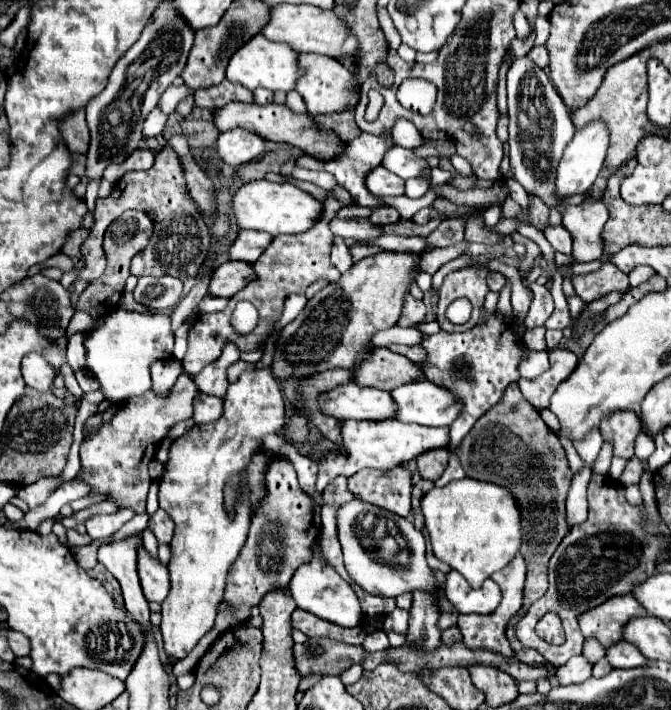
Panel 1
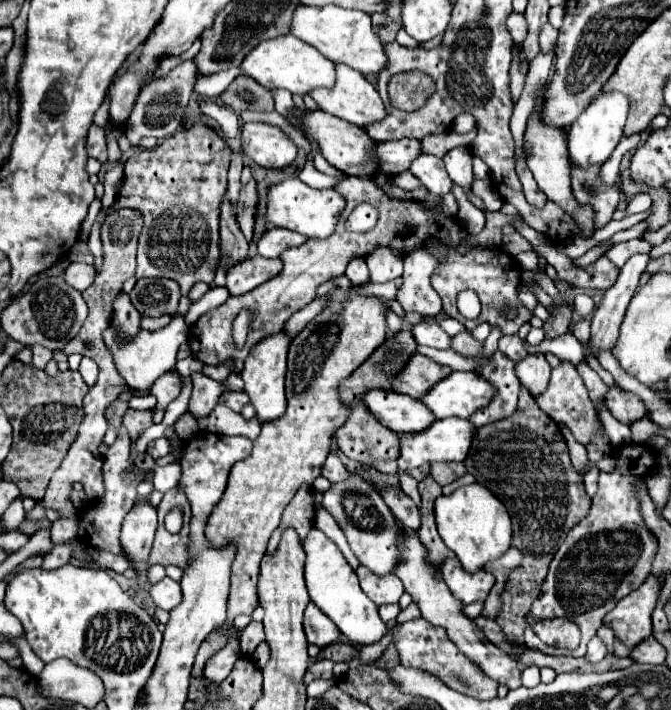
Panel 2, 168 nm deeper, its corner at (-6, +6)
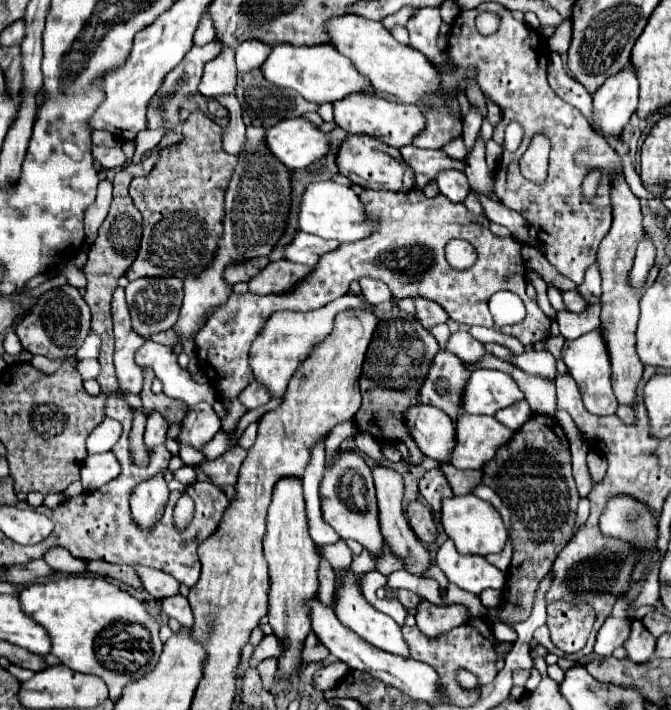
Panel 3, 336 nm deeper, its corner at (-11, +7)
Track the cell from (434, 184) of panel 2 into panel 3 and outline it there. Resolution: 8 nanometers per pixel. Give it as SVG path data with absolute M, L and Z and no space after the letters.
M449 168L449 170L441 170L435 178L435 182L439 184L439 192L445 194L451 202L463 202L469 194L469 182L467 176L461 170Z

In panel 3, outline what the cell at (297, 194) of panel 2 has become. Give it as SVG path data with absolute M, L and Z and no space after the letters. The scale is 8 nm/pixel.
M333 180L307 184L301 196L297 216L299 216L299 228L303 232L317 234L321 238L333 238L339 242L355 242L373 232L373 226L365 222L365 210L359 196L349 186L341 186Z

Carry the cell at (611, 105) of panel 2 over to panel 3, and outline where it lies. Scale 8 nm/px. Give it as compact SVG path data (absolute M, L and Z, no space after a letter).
M631 68L611 76L593 94L593 126L605 138L619 138L637 110L639 82Z

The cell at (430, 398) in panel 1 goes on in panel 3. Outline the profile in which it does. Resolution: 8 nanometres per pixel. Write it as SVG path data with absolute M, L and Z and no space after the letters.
M475 370L463 388L461 412L493 416L521 398L523 392L511 376L495 370Z

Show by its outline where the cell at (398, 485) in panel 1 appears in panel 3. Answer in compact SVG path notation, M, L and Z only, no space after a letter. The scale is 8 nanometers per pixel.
M419 500L417 502L409 502L407 518L409 518L411 528L419 536L419 540L423 540L425 544L435 542L437 526L435 526L435 520L433 520L433 512L423 502L419 502Z

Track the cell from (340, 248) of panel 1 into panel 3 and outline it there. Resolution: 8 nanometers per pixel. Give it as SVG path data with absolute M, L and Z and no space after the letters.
M363 276L359 280L359 284L361 284L361 292L369 304L381 304L381 302L391 300L391 290L387 288L387 284L383 284L375 278L369 278L369 276Z

